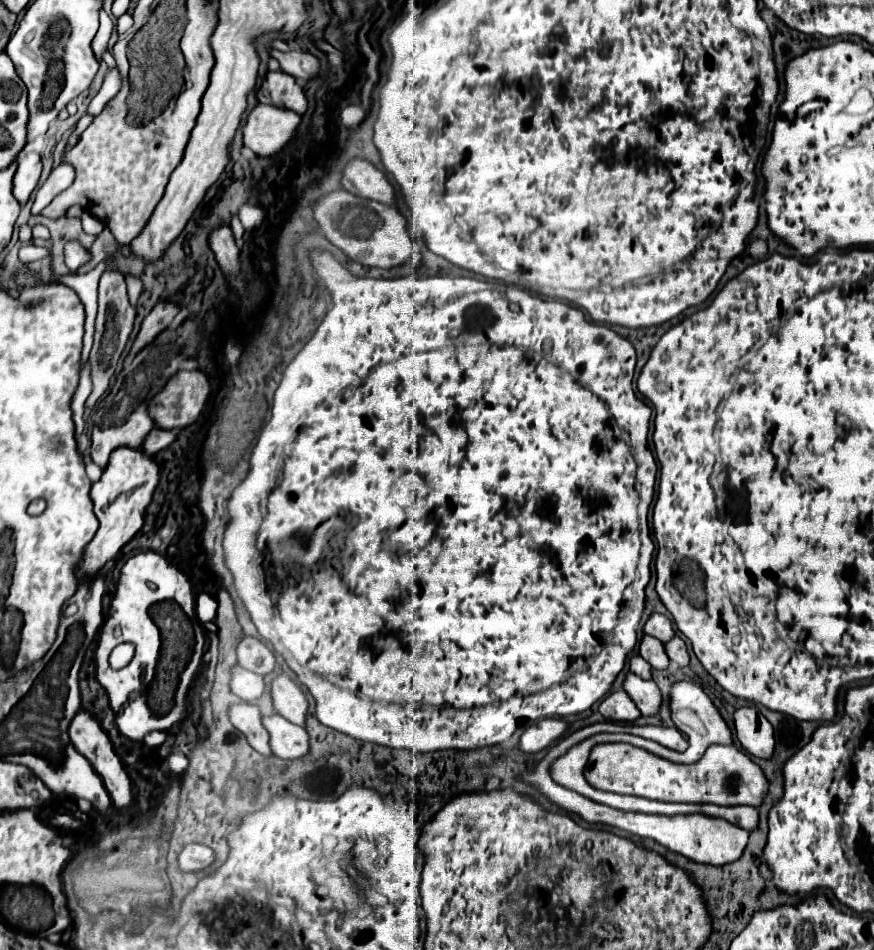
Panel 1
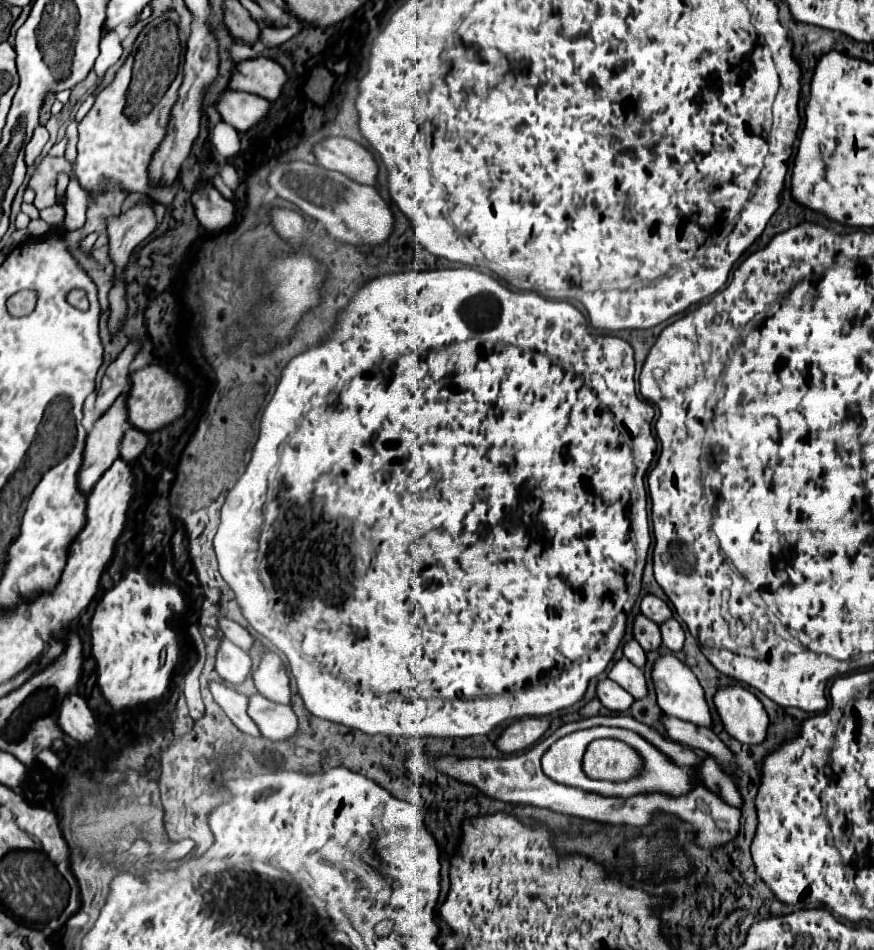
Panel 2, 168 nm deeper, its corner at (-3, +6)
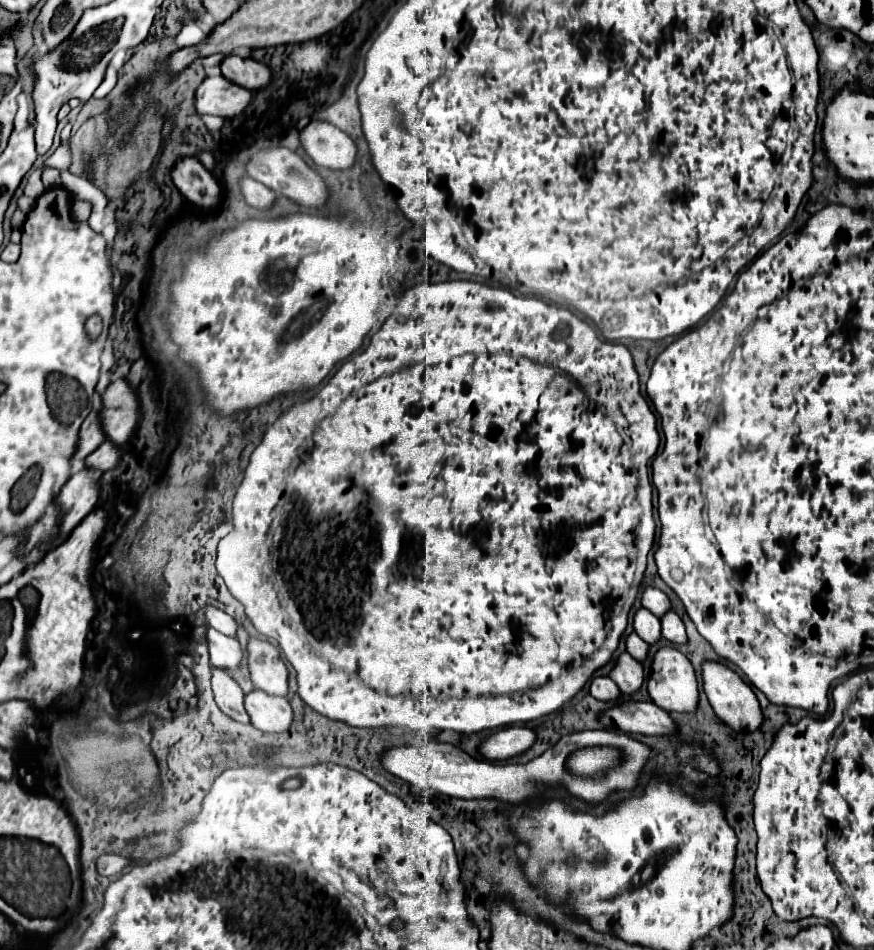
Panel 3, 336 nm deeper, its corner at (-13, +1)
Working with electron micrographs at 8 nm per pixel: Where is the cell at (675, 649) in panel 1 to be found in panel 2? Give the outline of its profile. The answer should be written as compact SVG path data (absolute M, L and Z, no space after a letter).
M670 618L670 620L662 622L662 624L660 624L660 632L662 632L662 642L664 642L672 652L682 650L684 630L682 630L682 626L678 624L676 618Z

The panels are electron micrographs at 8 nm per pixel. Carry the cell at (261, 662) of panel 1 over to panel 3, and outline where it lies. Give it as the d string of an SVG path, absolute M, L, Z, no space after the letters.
M206 607L206 621L208 621L210 627L214 627L216 631L230 635L230 637L236 637L236 631L240 627L228 613L224 613L216 607Z

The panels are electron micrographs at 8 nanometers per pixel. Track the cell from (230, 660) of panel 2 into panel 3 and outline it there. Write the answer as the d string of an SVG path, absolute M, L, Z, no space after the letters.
M208 629L208 651L210 651L210 663L214 667L222 669L238 669L244 657L244 649L240 647L238 639L226 637L218 633L216 629Z

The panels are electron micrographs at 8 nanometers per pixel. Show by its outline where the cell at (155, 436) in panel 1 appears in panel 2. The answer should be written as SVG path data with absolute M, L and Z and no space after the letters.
M128 428L120 440L120 458L126 462L132 462L134 458L140 456L146 444L148 444L148 434Z

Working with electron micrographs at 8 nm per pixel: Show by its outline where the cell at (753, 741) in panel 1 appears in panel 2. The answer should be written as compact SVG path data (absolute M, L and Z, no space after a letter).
M720 686L712 700L726 732L732 738L742 744L760 744L766 738L766 710L762 702L744 686Z

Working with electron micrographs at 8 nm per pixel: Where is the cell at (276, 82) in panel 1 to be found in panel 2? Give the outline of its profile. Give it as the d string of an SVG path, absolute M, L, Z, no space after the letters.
M250 58L234 66L230 74L230 88L276 100L286 84L286 72L272 58Z

